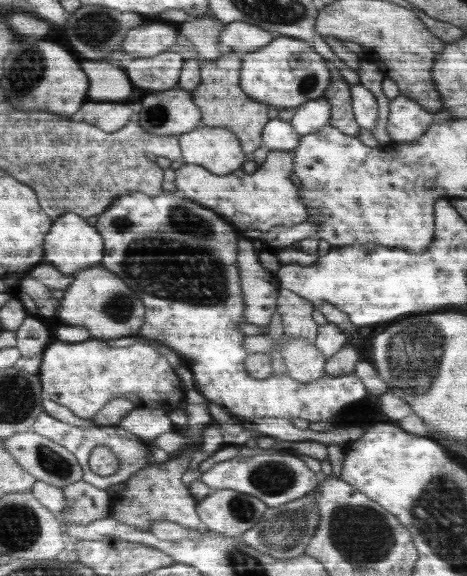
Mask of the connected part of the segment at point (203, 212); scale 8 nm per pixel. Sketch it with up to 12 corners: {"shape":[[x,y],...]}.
{"shape":[[179,193],[97,217],[101,266],[238,422],[342,414],[354,373],[252,378],[238,236]]}

